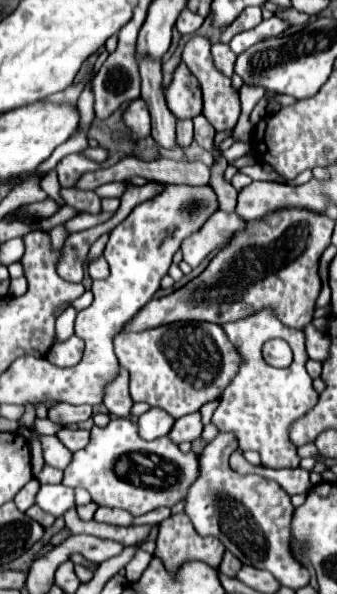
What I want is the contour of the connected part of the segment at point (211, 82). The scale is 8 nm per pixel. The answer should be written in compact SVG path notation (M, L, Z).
M195 36L187 42L185 50L183 50L183 62L189 66L191 74L199 80L201 90L203 90L203 116L211 122L211 126L217 132L225 132L225 130L233 130L239 114L241 114L241 102L239 102L239 92L233 88L231 78L221 76L221 72L217 72L215 64L213 64L213 56L211 56L211 44L207 38Z

